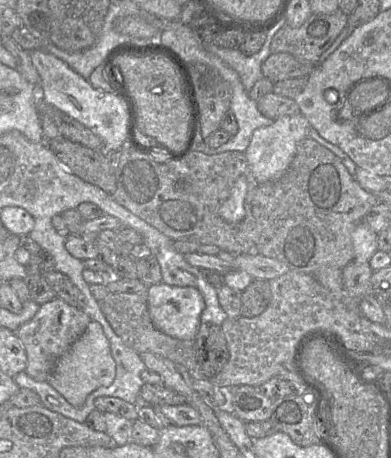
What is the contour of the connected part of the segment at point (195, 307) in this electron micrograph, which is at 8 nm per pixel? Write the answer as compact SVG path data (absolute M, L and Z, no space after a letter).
M159 283L148 287L148 310L153 325L164 334L180 340L195 340L200 315L205 308L203 296L194 287L170 286Z

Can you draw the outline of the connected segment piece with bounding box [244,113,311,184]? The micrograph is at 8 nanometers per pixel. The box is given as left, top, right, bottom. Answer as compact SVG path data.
M299 113L293 116L282 116L272 125L256 129L244 152L252 175L259 184L279 179L288 169L295 153L297 144L308 137L310 124L306 117Z

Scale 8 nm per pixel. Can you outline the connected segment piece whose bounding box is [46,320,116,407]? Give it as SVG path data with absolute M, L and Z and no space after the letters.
M92 320L81 337L59 358L46 382L59 392L69 404L81 407L92 392L98 388L110 386L115 375L116 366L109 340L102 326Z

